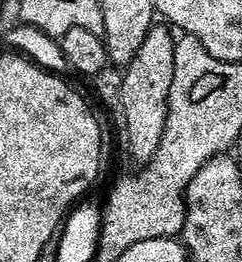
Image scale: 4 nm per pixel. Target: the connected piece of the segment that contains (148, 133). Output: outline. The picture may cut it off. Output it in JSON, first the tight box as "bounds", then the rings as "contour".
{"bounds":[118,23,175,162],"contour":[[[155,23],[140,42],[140,48],[136,50],[122,72],[122,85],[118,91],[118,108],[122,112],[122,124],[126,127],[126,148],[130,156],[137,162],[149,160],[150,155],[156,150],[158,140],[162,137],[163,124],[166,121],[166,106],[168,94],[172,86],[172,70],[174,69],[174,42],[175,37],[170,36],[171,29],[165,23]]]}

